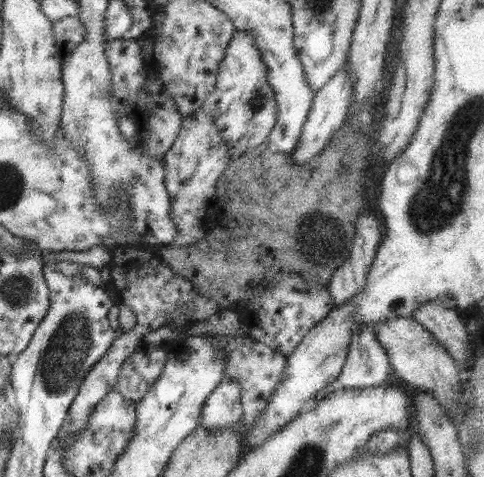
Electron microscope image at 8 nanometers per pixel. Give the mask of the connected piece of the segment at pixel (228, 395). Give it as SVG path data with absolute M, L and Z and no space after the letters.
M224 378L206 399L199 426L207 430L228 430L243 421L240 387L235 380Z

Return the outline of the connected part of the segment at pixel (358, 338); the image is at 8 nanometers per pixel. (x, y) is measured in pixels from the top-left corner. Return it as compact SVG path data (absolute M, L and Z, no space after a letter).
M362 325L357 331L351 332L347 357L336 382L341 388L381 387L387 381L392 380L393 374L390 366L389 356L385 348L382 348L382 345L377 341L377 336L372 333L370 327Z

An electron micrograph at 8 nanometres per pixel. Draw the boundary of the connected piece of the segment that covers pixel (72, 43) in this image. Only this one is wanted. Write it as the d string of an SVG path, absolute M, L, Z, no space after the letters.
M67 17L64 20L57 20L53 24L53 36L55 45L58 48L57 58L60 64L64 64L66 55L69 55L82 44L82 40L86 38L86 29L82 25L82 20L77 17Z

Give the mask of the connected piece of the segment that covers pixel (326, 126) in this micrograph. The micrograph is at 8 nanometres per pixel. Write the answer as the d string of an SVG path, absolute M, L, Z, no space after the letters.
M348 64L336 72L336 75L330 79L322 88L315 92L311 109L308 111L302 136L298 142L297 151L294 152L292 159L298 167L306 166L311 160L315 159L332 141L338 129L345 124L349 116L349 106L353 99L352 79L350 79L350 69Z

